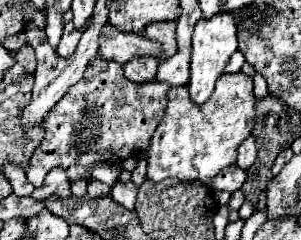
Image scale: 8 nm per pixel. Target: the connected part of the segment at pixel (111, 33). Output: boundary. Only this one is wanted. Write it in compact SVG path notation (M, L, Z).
M106 24L102 28L102 44L98 48L98 56L106 60L114 60L120 64L126 64L134 56L160 56L160 46L156 42L146 40L140 34L126 34L120 30L114 30L114 26Z

